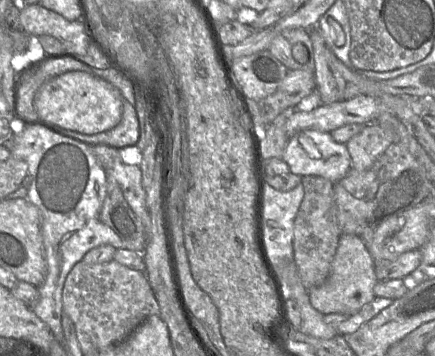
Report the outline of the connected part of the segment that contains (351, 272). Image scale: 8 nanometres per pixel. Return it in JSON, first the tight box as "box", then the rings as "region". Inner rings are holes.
{"box":[309,234,377,314],"region":[[[343,234],[339,238],[327,280],[309,291],[311,305],[322,314],[352,314],[359,311],[375,297],[377,283],[374,260],[362,239],[356,235]]]}

